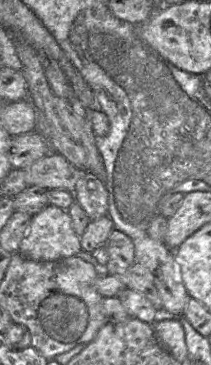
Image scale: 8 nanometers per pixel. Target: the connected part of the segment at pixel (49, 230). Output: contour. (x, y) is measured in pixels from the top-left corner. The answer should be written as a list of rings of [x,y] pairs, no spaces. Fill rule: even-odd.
[[[46,206],[33,216],[18,253],[34,261],[57,261],[82,251],[68,210]]]

